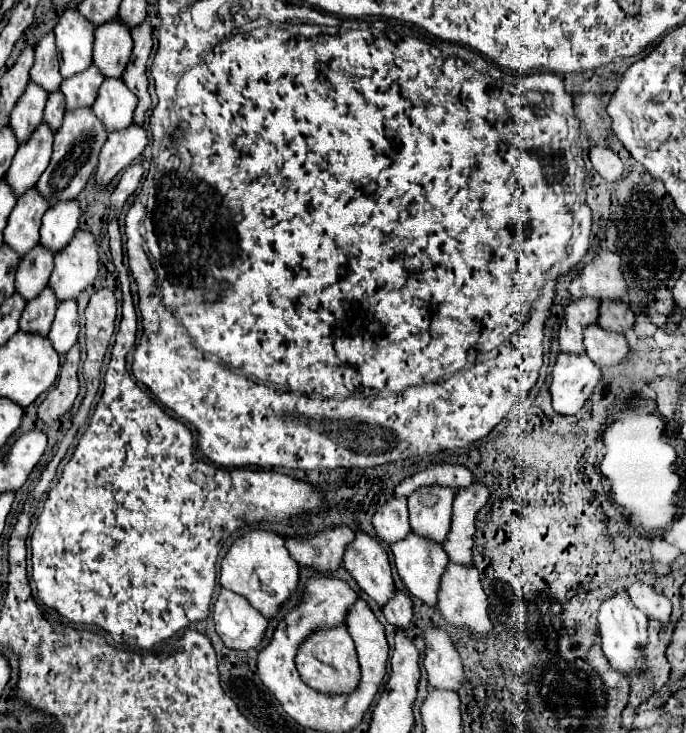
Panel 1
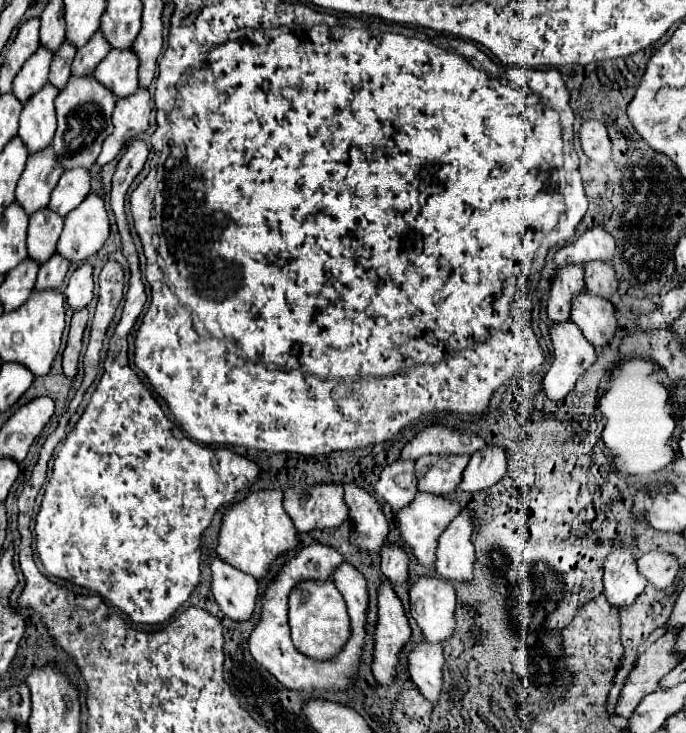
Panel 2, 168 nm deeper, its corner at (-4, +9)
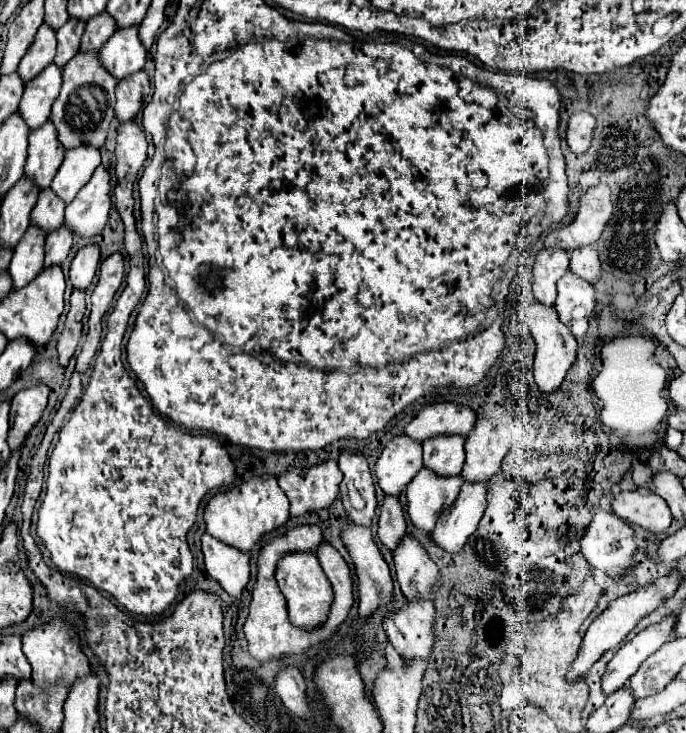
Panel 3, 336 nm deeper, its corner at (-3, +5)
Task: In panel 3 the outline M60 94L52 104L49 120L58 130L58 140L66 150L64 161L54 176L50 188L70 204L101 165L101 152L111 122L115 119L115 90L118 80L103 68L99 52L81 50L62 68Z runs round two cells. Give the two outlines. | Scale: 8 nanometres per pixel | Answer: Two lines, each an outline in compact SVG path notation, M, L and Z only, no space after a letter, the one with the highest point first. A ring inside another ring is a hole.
M81 50L62 68L60 94L52 104L49 120L58 130L58 140L65 150L92 145L102 148L111 122L115 119L115 90L118 80L103 68L99 52Z
M79 145L68 149L50 188L62 201L70 204L78 191L90 181L99 165L101 165L99 148Z

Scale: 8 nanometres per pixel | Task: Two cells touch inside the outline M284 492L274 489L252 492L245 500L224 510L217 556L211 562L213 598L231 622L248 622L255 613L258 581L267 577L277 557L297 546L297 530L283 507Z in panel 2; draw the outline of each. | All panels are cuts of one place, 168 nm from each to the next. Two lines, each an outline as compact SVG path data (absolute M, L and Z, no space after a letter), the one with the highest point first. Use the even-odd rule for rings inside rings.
M266 489L252 492L245 500L224 510L216 548L217 556L256 581L267 577L277 557L298 547L298 533L283 507L283 501L284 492Z
M216 556L210 565L211 590L217 606L231 622L248 622L255 613L259 587L255 578Z

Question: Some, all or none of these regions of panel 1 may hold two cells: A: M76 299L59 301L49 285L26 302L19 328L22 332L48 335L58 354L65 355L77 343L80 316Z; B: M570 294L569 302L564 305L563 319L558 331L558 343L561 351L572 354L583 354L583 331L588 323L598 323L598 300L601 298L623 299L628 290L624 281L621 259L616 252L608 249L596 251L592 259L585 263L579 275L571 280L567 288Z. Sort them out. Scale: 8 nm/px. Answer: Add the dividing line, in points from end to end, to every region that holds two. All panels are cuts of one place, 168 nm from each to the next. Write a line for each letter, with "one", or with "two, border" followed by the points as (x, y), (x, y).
A: two, border (60, 301), (56, 305), (54, 318), (48, 334)
B: two, border (570, 297), (588, 295), (597, 301)

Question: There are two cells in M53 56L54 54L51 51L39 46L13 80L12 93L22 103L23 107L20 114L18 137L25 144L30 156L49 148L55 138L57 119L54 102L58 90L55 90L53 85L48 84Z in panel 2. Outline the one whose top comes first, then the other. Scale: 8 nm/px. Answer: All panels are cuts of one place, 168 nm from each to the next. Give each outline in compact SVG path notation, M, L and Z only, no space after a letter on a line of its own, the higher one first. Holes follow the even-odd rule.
M39 46L23 68L15 76L12 93L20 103L25 104L30 97L34 97L38 90L48 85L48 76L54 54Z
M44 85L34 97L22 104L18 137L30 156L49 148L55 138L57 119L54 102L57 95L58 90L53 85Z

